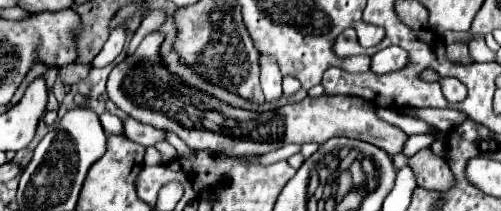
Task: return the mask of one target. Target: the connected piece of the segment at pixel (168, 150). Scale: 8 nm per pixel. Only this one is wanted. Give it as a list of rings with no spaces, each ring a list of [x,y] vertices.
[[[167,141],[158,142],[156,148],[161,152],[164,163],[170,163],[178,157],[176,149]]]

